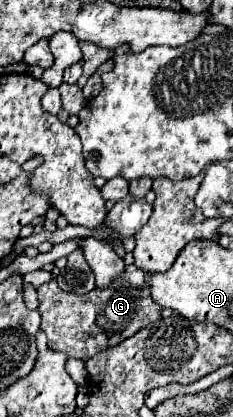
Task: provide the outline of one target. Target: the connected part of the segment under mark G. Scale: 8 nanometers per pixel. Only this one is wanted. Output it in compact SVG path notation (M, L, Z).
M126 266L120 278L110 286L102 290L94 288L92 292L82 296L64 294L64 290L60 290L54 280L42 284L36 292L40 302L38 312L42 316L40 328L46 332L50 348L78 360L88 360L96 352L124 342L144 326L156 322L162 312L162 308L150 298L146 274L136 266Z

